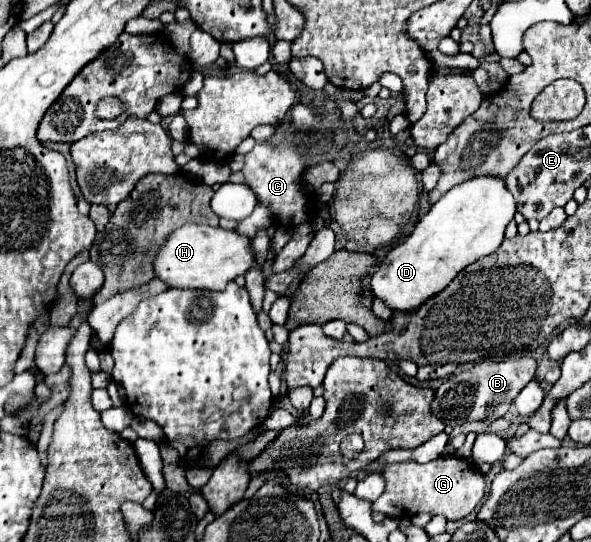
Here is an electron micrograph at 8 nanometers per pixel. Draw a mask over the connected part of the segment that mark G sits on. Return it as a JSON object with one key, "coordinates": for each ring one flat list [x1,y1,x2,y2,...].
{"coordinates":[[439,456,425,464,411,460,387,464,383,480,385,492,373,502,373,514,385,514,389,518,411,518,419,512,427,512,431,516,443,514,447,520,463,520,477,508,489,490,485,476,459,456]]}

